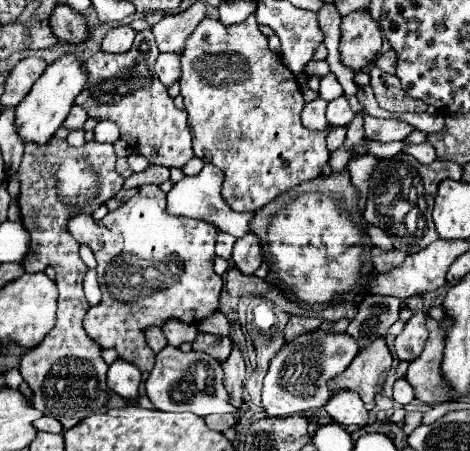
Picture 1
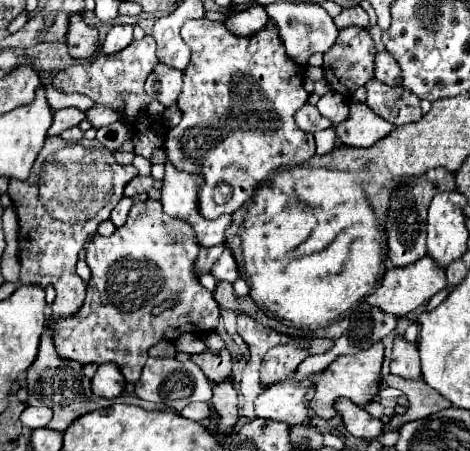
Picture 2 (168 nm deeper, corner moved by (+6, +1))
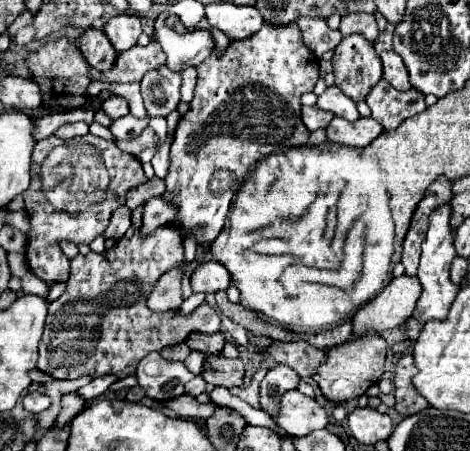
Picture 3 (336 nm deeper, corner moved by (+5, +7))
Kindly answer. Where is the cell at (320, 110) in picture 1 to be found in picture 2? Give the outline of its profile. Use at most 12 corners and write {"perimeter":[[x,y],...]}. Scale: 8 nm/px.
{"perimeter":[[304,105],[296,113],[296,125],[314,133],[330,129],[332,121],[322,117],[316,105]]}

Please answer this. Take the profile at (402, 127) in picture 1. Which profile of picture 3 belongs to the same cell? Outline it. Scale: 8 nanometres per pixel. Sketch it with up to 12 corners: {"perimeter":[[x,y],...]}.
{"perimeter":[[335,117],[327,127],[333,143],[365,147],[383,125],[373,117],[345,121]]}

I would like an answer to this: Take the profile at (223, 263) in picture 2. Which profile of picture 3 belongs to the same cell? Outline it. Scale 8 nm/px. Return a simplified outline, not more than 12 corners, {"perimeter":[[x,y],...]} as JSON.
{"perimeter":[[219,261],[199,265],[193,291],[227,289],[231,273]]}

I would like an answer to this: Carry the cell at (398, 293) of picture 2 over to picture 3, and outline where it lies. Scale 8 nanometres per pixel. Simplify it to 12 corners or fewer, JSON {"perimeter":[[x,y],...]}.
{"perimeter":[[401,275],[353,317],[353,333],[405,323],[421,297]]}

